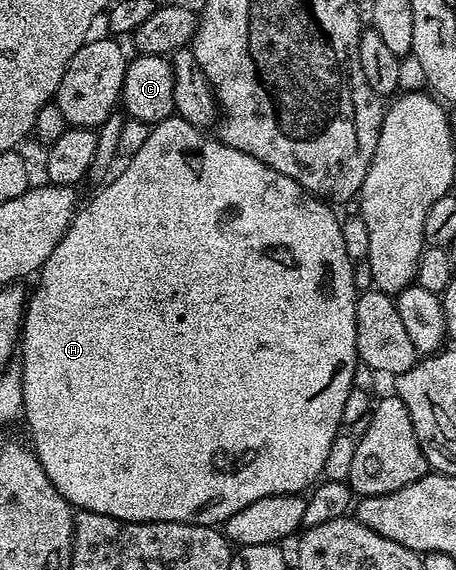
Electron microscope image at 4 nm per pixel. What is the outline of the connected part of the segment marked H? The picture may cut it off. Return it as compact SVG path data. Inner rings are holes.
M174 116L156 123L152 127L151 137L143 143L143 148L128 159L121 171L118 169L100 187L101 190L89 203L82 205L73 215L73 223L67 228L63 240L55 244L55 252L41 265L36 275L37 287L33 294L28 295L25 316L19 339L19 365L23 380L23 400L25 401L24 425L29 425L29 438L33 451L37 453L39 464L43 464L43 472L47 472L47 480L55 484L55 488L69 501L69 505L78 511L90 510L103 516L118 518L124 522L186 522L188 526L212 526L224 524L239 508L247 508L247 504L255 504L255 500L280 494L301 494L308 491L324 475L327 464L327 452L331 444L339 436L339 428L343 423L343 403L347 401L350 390L354 389L353 377L357 374L359 359L355 336L355 304L359 286L353 283L354 259L347 256L347 248L343 248L342 219L333 215L334 207L328 201L304 190L299 183L291 180L291 176L283 176L283 172L275 172L267 164L255 160L255 156L247 156L247 152L239 152L216 137L201 138L202 131L180 116Z

